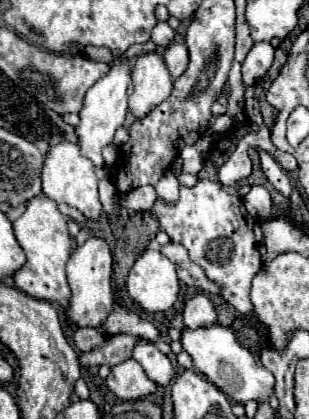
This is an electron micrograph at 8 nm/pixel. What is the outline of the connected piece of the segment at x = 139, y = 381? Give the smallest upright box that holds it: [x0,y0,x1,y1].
[106,358,156,400]

